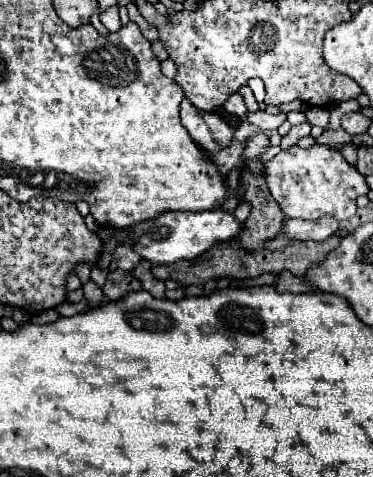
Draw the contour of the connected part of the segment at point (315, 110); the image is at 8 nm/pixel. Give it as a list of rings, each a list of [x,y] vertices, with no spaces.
[[[306,107],[304,115],[306,115],[306,119],[308,119],[310,125],[318,125],[318,127],[326,129],[326,125],[328,125],[328,117],[330,117],[326,107]]]

